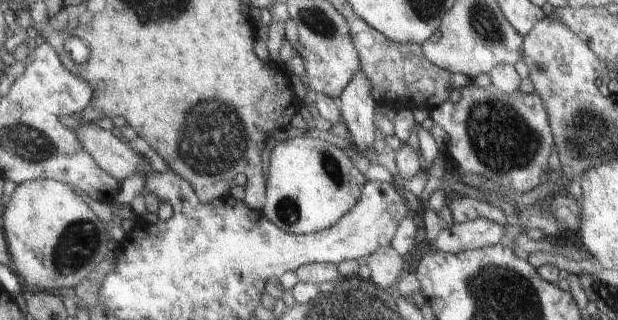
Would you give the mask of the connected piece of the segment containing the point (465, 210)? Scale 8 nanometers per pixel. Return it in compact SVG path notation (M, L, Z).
M467 195L449 196L448 207L453 214L453 224L469 222L476 218L486 218L499 224L507 223L507 217L501 209L488 201L479 201Z

